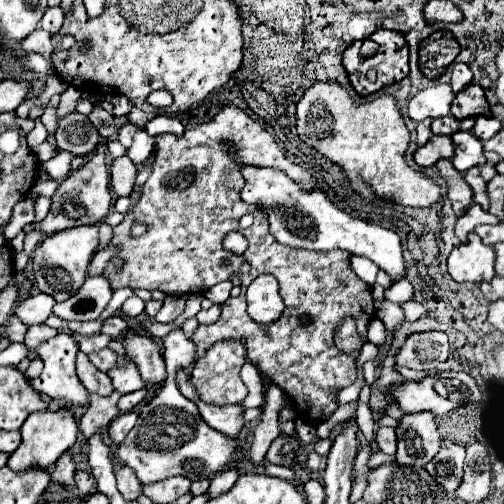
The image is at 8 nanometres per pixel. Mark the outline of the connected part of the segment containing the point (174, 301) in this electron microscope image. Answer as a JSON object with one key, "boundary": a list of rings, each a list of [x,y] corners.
{"boundary":[[[167,296],[163,300],[163,308],[157,312],[155,320],[161,324],[169,324],[173,322],[179,314],[183,314],[185,310],[185,296]]]}

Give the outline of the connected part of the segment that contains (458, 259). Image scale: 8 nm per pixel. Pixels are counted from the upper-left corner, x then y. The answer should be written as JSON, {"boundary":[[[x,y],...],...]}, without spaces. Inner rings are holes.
{"boundary":[[[471,232],[469,242],[453,248],[447,260],[449,274],[455,282],[487,282],[495,276],[495,252]]]}

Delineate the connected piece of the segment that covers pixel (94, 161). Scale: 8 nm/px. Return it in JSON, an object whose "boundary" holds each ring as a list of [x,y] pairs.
{"boundary":[[[103,152],[91,156],[91,160],[87,164],[83,164],[79,170],[73,170],[55,190],[53,194],[53,204],[49,214],[37,222],[25,228],[27,230],[41,230],[45,234],[53,234],[65,228],[75,228],[75,226],[83,226],[83,224],[99,224],[107,218],[107,214],[111,212],[111,188],[109,188],[109,172],[107,166],[103,162]]]}

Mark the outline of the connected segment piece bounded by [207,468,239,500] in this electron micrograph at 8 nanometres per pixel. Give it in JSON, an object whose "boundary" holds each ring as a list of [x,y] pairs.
{"boundary":[[[229,468],[229,470],[225,470],[223,474],[217,474],[217,476],[211,480],[211,486],[209,486],[209,490],[207,490],[209,500],[221,496],[223,492],[229,492],[229,490],[233,488],[233,484],[237,482],[237,478],[239,478],[239,472],[237,472],[235,468]]]}

